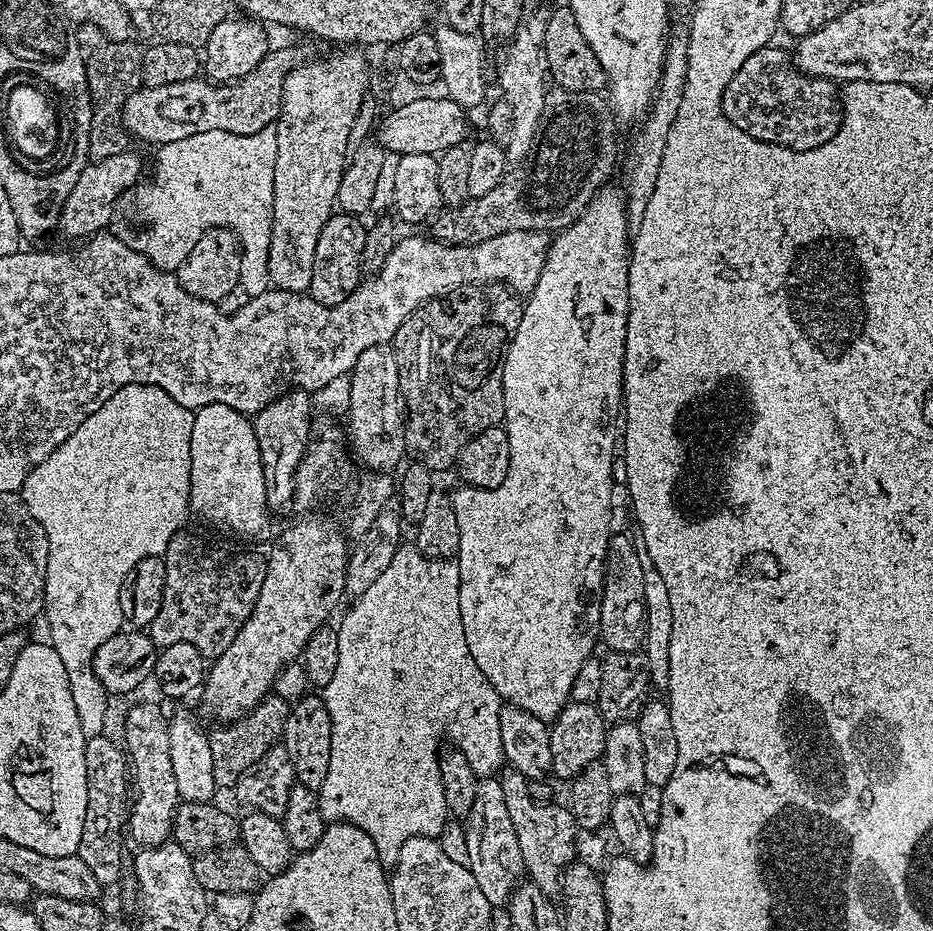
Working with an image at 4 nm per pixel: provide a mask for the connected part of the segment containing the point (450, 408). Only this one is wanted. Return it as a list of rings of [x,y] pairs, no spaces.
[[[466,284],[446,296],[427,300],[410,314],[407,324],[398,326],[391,338],[398,362],[402,404],[406,409],[404,437],[407,455],[433,474],[455,465],[462,446],[482,430],[497,427],[504,418],[504,353],[518,330],[522,300],[505,284]]]

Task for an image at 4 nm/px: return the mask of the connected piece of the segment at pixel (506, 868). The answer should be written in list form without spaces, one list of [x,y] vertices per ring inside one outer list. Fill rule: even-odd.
[[[484,778],[477,783],[474,806],[470,806],[463,828],[468,847],[467,865],[474,874],[474,882],[478,882],[482,894],[486,894],[493,906],[507,905],[525,871],[522,850],[518,850],[518,834],[514,834],[514,822],[510,822],[510,810],[506,810],[499,779]]]

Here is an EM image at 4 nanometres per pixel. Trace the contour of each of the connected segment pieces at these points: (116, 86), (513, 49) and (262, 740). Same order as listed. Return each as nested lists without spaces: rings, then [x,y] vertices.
[[[84,26],[79,29],[76,41],[82,54],[82,66],[86,66],[88,92],[92,95],[92,135],[104,136],[122,120],[124,103],[130,94],[141,87],[140,57],[141,49],[127,40],[106,38],[97,28]]]
[[[527,26],[516,29],[514,35],[507,41],[504,57],[500,60],[500,92],[499,95],[512,108],[512,131],[510,142],[506,145],[506,155],[509,161],[527,161],[532,155],[532,146],[536,142],[536,131],[540,129],[542,106],[546,91],[546,65],[542,55],[542,44],[532,37]]]
[[[269,694],[258,702],[258,706],[254,706],[237,720],[211,729],[208,741],[210,758],[214,758],[214,782],[217,789],[231,789],[249,768],[259,764],[266,750],[281,743],[289,707],[282,697]]]

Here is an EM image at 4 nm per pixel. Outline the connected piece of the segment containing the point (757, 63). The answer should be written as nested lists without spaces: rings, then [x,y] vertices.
[[[777,46],[758,49],[736,69],[730,86],[724,88],[722,110],[738,130],[750,134],[753,142],[780,144],[805,152],[834,138],[844,120],[842,92],[837,81],[806,76],[796,67],[793,57]]]

